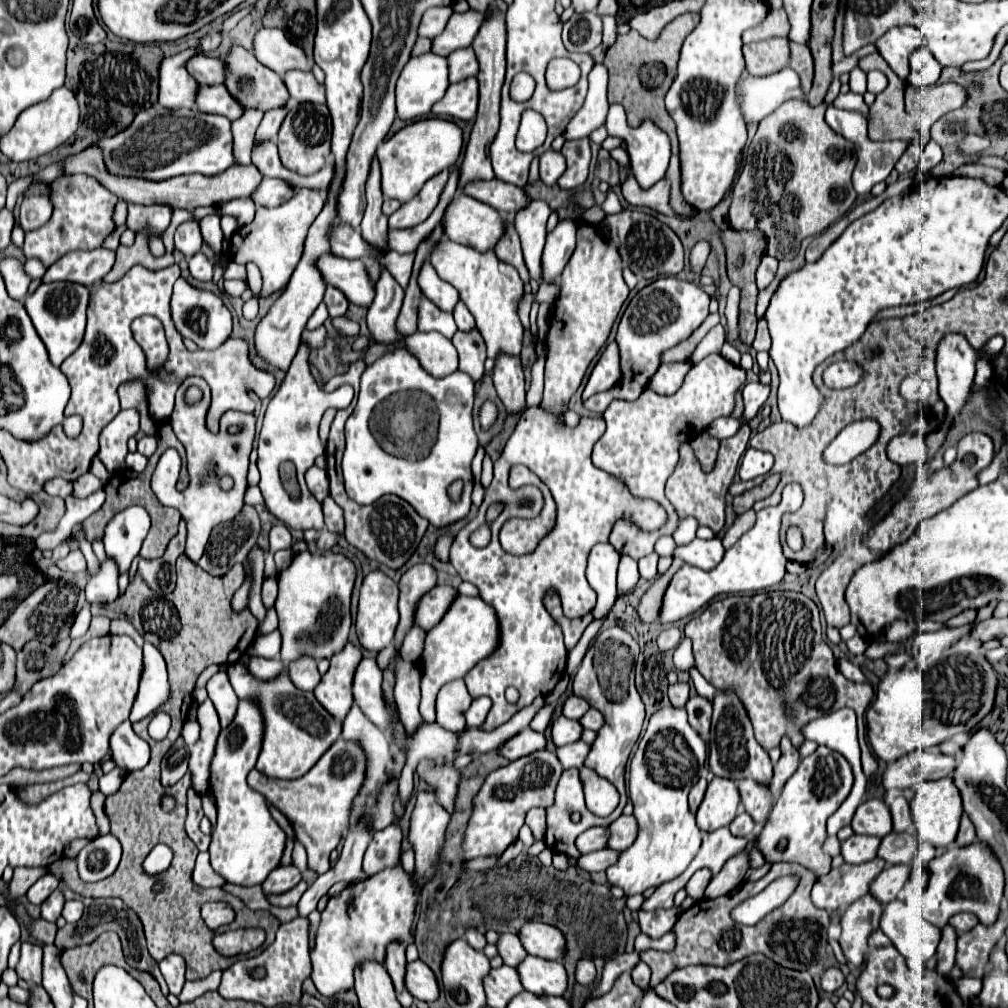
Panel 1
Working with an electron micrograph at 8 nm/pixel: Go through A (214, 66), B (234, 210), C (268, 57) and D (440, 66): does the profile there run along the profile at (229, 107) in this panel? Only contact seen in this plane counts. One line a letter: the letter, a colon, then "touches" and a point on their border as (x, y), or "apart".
A: touches (213, 84)
B: apart
C: apart
D: apart

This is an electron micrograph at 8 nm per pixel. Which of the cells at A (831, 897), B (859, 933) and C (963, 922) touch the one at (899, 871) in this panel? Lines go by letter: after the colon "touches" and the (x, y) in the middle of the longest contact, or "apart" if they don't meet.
A: touches (876, 877)
B: touches (876, 899)
C: apart

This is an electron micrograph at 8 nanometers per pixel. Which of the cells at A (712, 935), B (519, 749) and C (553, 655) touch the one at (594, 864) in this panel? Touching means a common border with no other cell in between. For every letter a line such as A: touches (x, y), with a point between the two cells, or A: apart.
A: apart
B: apart
C: apart

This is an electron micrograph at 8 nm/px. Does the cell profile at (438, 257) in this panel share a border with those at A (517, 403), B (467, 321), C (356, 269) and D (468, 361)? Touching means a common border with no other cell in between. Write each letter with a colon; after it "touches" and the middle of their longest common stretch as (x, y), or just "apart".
A: touches (506, 352)
B: touches (470, 313)
C: apart
D: touches (483, 341)

